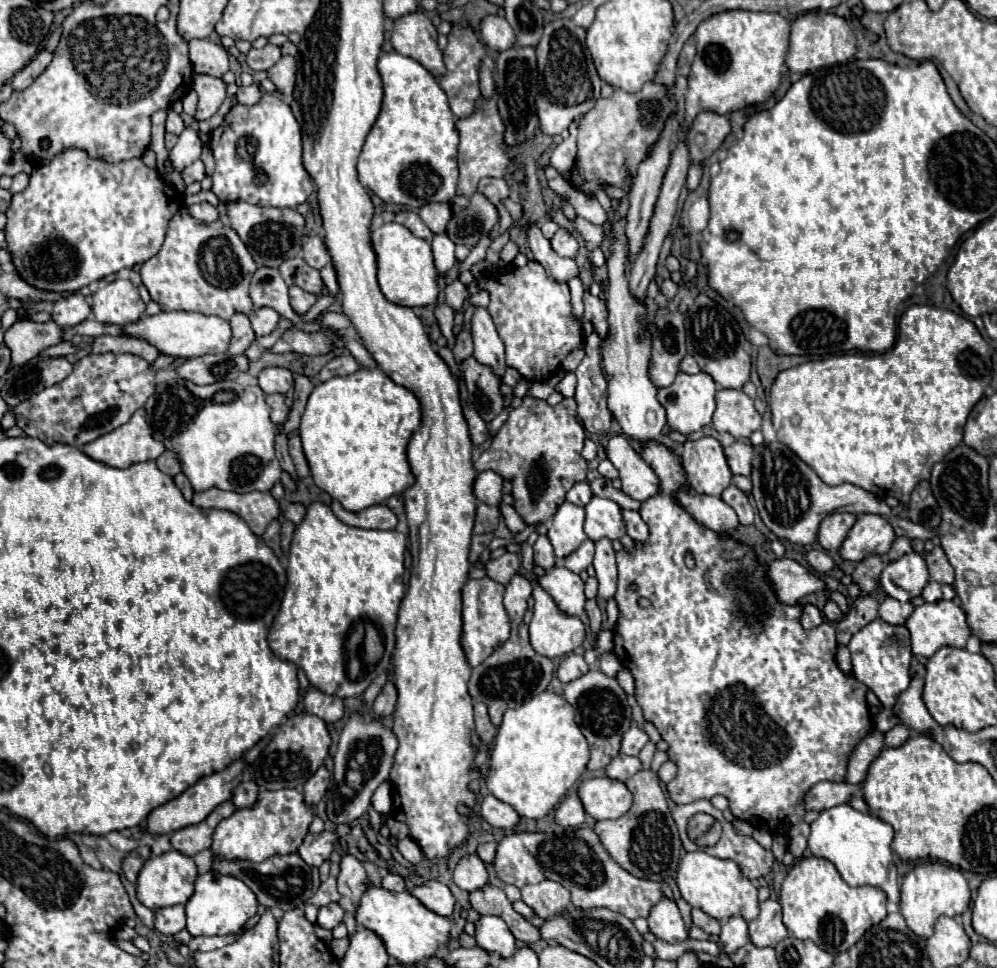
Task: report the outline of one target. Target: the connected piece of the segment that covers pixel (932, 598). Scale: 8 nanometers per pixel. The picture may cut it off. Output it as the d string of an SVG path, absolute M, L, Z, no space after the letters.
M928 582L924 592L922 592L922 598L926 602L936 602L936 600L942 600L942 590L940 590L940 584L938 582Z

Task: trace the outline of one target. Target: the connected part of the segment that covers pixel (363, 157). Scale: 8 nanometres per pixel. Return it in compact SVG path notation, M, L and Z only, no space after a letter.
M398 52L384 54L378 60L378 72L384 84L384 100L358 158L362 186L384 202L402 204L410 210L428 202L450 202L458 182L458 132L448 96L422 64Z

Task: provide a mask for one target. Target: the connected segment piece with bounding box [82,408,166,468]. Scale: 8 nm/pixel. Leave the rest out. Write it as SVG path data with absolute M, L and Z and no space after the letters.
M142 408L134 412L134 416L124 426L100 436L82 448L86 456L114 468L128 468L136 462L156 460L164 450L164 444L152 438L152 430Z

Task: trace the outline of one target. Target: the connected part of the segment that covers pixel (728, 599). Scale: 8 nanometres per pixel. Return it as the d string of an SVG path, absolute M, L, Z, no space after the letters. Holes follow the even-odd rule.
M654 442L654 444L650 444L650 448L642 448L642 458L660 476L660 494L654 498L648 498L640 508L640 516L650 528L648 542L636 544L636 550L632 554L628 554L626 550L616 554L616 560L618 560L616 600L620 606L620 620L614 628L614 654L618 656L620 664L626 666L634 676L634 682L636 682L634 696L644 712L644 718L648 722L652 722L658 728L658 732L662 734L662 738L670 744L668 756L670 756L670 760L676 762L678 776L668 784L668 794L676 804L688 804L688 802L694 802L700 798L710 800L712 796L722 794L728 798L730 810L738 820L744 820L744 822L752 824L754 828L764 828L772 834L784 832L784 836L788 840L788 852L792 852L794 858L802 858L806 852L808 836L810 836L810 826L804 822L804 814L806 814L804 812L806 810L804 796L808 794L808 790L814 784L818 784L822 780L844 782L848 760L850 760L856 744L866 734L870 734L874 728L872 714L870 714L870 708L866 702L868 686L864 686L852 674L846 674L838 668L838 662L836 662L836 646L838 644L836 644L836 630L832 624L824 622L818 628L804 630L800 624L800 604L786 606L774 596L774 590L770 588L770 582L766 580L766 566L764 566L764 562L760 562L756 558L752 548L742 546L730 538L720 538L716 532L700 526L686 510L682 510L676 504L674 496L676 496L678 488L686 482L686 478L684 478L684 474L680 474L680 464L678 464L676 456L672 454L672 450ZM686 556L690 556L690 560L694 564L688 564ZM642 596L650 600L648 608L642 608L638 604L638 598L642 598Z

